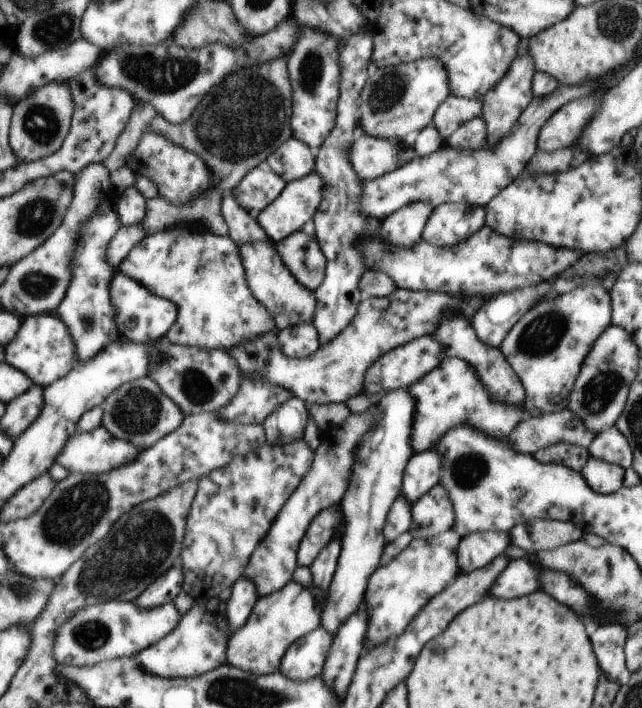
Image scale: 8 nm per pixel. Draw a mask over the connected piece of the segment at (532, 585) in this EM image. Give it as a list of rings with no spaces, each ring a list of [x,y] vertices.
[[[514,559],[507,562],[507,566],[495,576],[497,580],[491,586],[491,596],[499,596],[501,600],[515,599],[531,595],[539,589],[539,568],[531,561]]]

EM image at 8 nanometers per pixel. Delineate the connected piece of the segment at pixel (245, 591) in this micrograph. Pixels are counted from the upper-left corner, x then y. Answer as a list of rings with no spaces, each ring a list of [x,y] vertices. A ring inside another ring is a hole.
[[[243,575],[239,576],[231,587],[231,596],[225,602],[225,617],[230,633],[239,630],[245,624],[257,598],[253,582],[251,580],[247,582],[247,578],[243,578]]]

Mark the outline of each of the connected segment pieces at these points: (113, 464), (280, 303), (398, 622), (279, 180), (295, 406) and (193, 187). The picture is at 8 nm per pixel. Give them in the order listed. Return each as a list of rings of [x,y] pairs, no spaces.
[[[102,426],[92,432],[77,432],[71,436],[55,463],[69,473],[104,474],[131,462],[140,450],[129,442],[115,438]]]
[[[268,240],[261,242],[247,242],[238,246],[239,260],[242,262],[246,280],[251,280],[251,293],[255,300],[265,306],[267,312],[274,320],[274,327],[278,331],[283,328],[295,327],[295,324],[311,323],[314,313],[317,311],[317,302],[314,292],[305,290],[291,276],[289,270],[282,264],[278,253],[275,252],[274,244]]]
[[[453,527],[429,539],[412,539],[387,564],[378,566],[365,593],[365,612],[369,616],[363,640],[365,650],[402,636],[422,607],[456,579],[460,572],[457,556],[460,540]]]
[[[262,162],[255,167],[234,188],[233,194],[238,204],[256,218],[260,211],[264,211],[272,202],[278,199],[286,182],[282,177],[274,174],[274,170]]]
[[[291,396],[291,399],[276,407],[275,411],[263,420],[262,428],[266,434],[265,447],[273,444],[283,446],[302,438],[307,418],[307,406],[299,398]]]
[[[145,132],[139,147],[128,161],[132,174],[138,178],[149,178],[155,184],[158,196],[170,204],[185,204],[211,186],[211,172],[193,152],[182,148],[157,132]]]

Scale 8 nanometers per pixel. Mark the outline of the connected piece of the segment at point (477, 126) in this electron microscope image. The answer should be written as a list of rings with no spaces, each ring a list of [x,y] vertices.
[[[480,117],[473,118],[461,124],[443,143],[459,151],[482,150],[486,147],[486,122]]]

